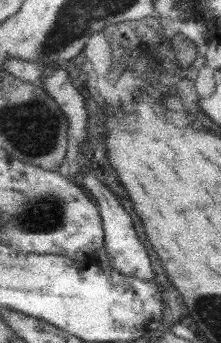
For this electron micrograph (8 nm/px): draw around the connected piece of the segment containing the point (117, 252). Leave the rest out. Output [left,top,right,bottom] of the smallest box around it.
[79,170,156,281]

